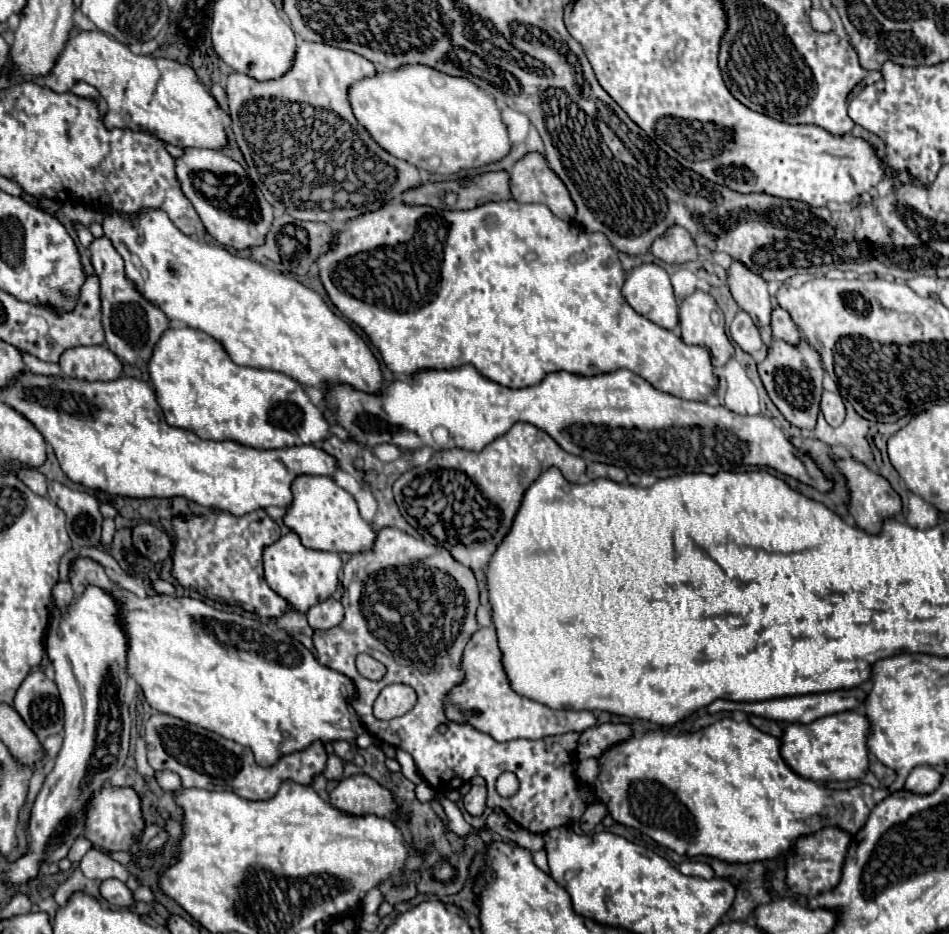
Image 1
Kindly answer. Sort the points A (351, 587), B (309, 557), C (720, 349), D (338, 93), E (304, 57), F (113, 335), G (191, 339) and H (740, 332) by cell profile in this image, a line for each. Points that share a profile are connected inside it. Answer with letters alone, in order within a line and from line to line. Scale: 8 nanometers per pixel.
A
B
C
D E
F
G
H

